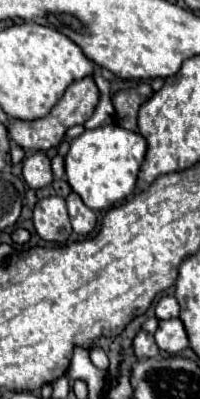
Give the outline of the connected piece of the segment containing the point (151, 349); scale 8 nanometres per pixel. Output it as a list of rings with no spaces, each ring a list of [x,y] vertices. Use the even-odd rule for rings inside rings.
[[[145,331],[137,333],[137,337],[133,339],[133,349],[135,349],[137,357],[157,357],[157,353],[159,353],[159,347],[157,347],[153,335],[145,333]]]

